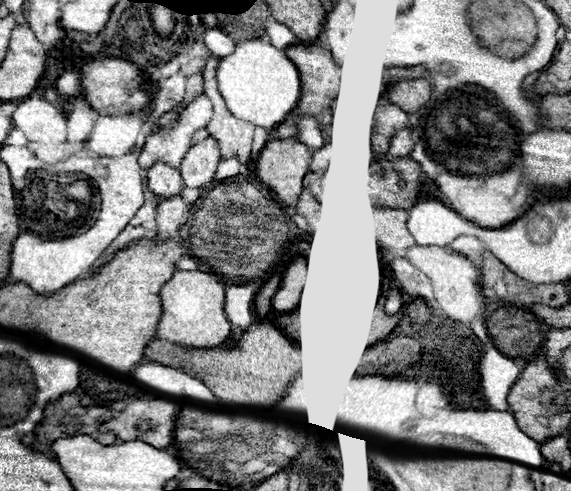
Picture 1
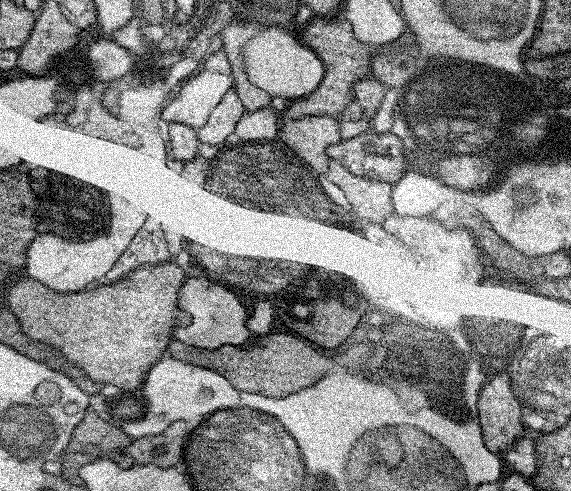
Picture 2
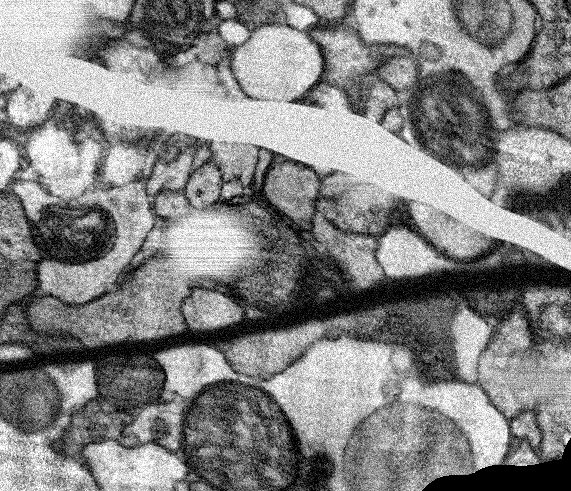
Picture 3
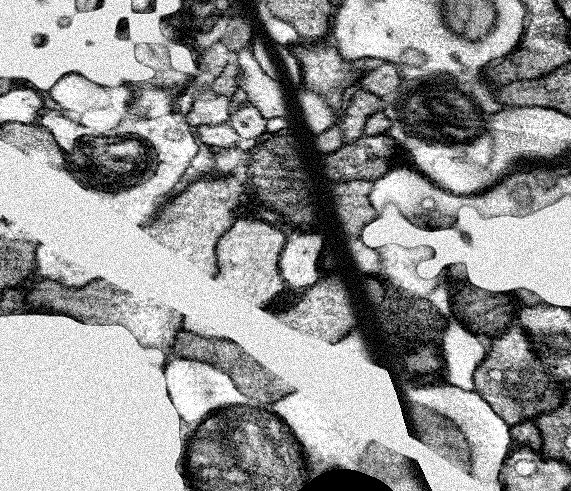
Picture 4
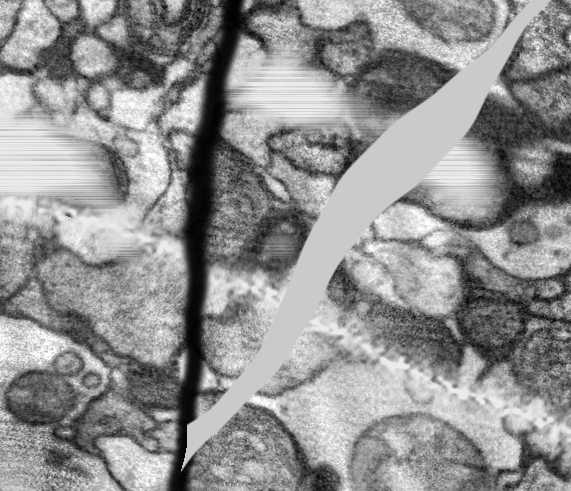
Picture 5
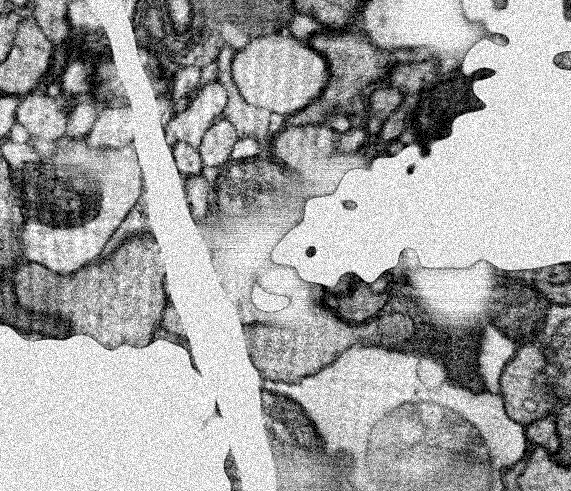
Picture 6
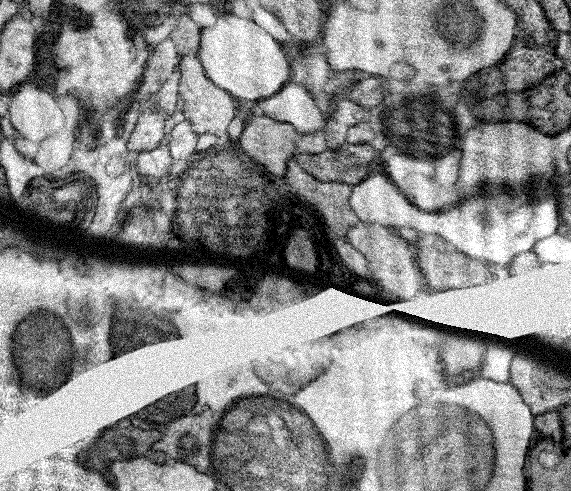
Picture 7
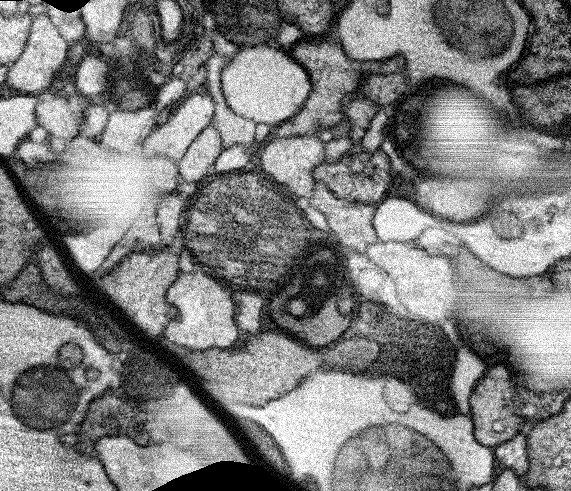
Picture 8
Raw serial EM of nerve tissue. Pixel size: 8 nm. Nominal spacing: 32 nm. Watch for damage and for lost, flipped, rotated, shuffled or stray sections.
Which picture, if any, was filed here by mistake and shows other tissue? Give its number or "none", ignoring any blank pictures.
none

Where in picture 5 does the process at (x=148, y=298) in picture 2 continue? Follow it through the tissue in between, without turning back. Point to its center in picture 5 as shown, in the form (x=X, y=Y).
(x=145, y=309)

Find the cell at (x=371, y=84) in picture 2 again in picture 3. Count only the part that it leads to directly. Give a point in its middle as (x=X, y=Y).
(x=382, y=97)

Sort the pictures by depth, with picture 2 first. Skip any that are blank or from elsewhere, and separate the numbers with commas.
2, 5, 8, 6, 1, 3, 4, 7

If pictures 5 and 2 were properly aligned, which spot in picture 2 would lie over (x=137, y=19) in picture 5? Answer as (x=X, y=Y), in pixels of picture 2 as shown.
(x=149, y=20)

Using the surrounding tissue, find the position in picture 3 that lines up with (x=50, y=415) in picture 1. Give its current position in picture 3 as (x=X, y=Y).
(x=77, y=420)

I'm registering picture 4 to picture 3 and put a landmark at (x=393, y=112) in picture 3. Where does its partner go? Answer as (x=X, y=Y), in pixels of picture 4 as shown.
(x=377, y=115)

